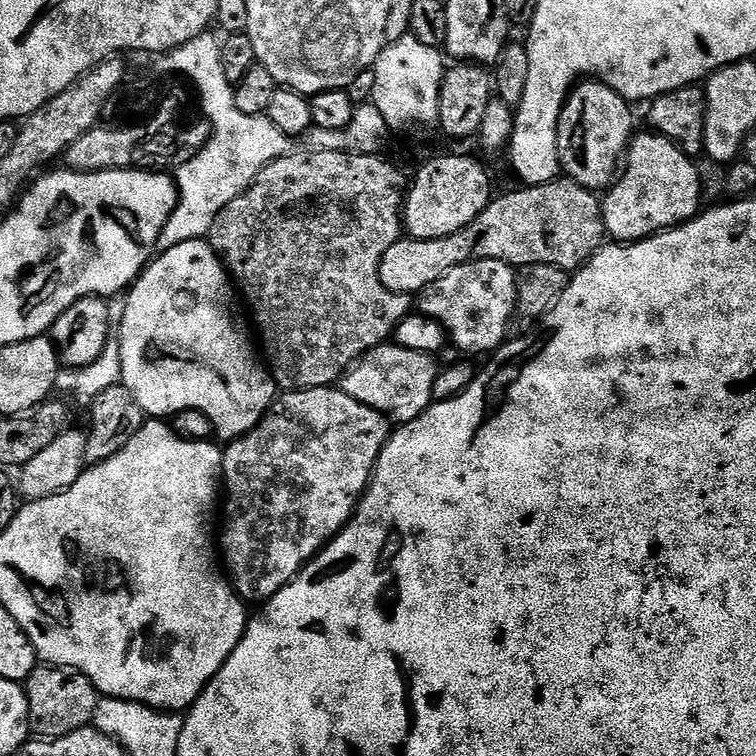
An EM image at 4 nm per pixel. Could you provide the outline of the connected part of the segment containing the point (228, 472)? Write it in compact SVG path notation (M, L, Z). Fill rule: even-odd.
M329 386L327 388L311 388L301 392L284 392L277 395L269 406L268 413L261 418L258 424L244 436L231 441L223 449L222 508L224 504L224 533L221 534L220 540L218 536L218 548L222 553L222 564L226 569L227 579L241 600L249 605L260 606L265 600L274 598L274 594L278 594L278 590L282 590L282 586L290 583L348 525L352 515L356 512L356 505L360 503L361 496L372 480L372 472L376 469L380 451L383 450L389 435L390 421L388 417L382 415L378 410L350 398L350 394L346 394L343 387Z

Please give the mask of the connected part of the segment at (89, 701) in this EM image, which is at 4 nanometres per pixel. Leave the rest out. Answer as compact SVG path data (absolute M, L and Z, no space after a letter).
M37 666L28 675L24 693L28 695L28 726L33 737L57 740L92 724L98 693L86 674L72 668Z

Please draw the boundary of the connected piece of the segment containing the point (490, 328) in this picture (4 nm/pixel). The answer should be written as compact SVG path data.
M475 260L474 262L470 262L469 264L463 264L462 266L454 266L454 270L446 270L446 274L442 274L442 278L438 278L438 282L430 282L430 286L426 286L421 290L421 292L419 292L418 294L419 311L423 313L423 315L431 318L432 320L438 321L442 325L442 327L444 327L444 329L447 331L449 341L451 341L451 343L455 345L457 349L459 349L458 347L460 347L461 350L464 351L461 353L464 353L464 354L472 354L468 352L488 352L487 354L495 353L496 349L501 347L501 345L503 345L505 341L509 339L510 333L508 333L508 327L511 326L512 320L514 324L514 317L516 316L516 274L517 274L517 269L513 268L512 265L507 264L506 262L498 262L497 260Z

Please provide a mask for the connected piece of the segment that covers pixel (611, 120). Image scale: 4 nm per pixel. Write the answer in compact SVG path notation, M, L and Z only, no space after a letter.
M596 78L577 83L558 122L558 158L563 175L584 188L604 190L617 179L622 157L632 143L632 112L629 101Z

